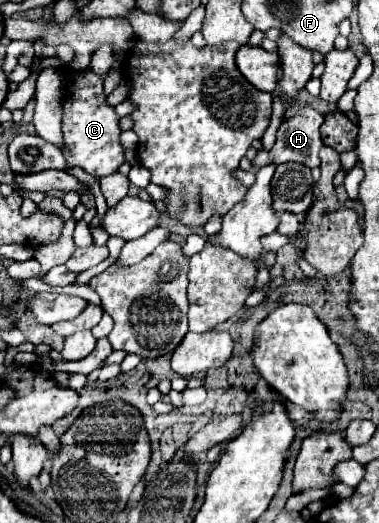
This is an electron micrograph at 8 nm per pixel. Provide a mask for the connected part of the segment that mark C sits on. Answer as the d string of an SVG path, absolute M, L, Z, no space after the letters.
M84 70L80 74L72 74L64 94L64 116L62 116L62 132L64 132L64 156L68 166L80 166L88 174L102 178L118 170L124 162L124 148L120 146L120 126L118 116L112 106L104 102L102 78L92 70Z

